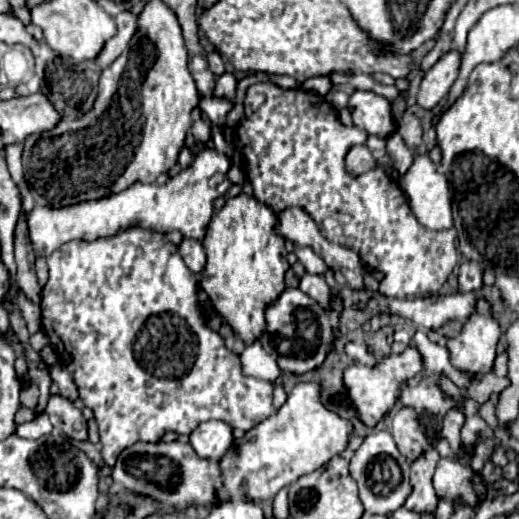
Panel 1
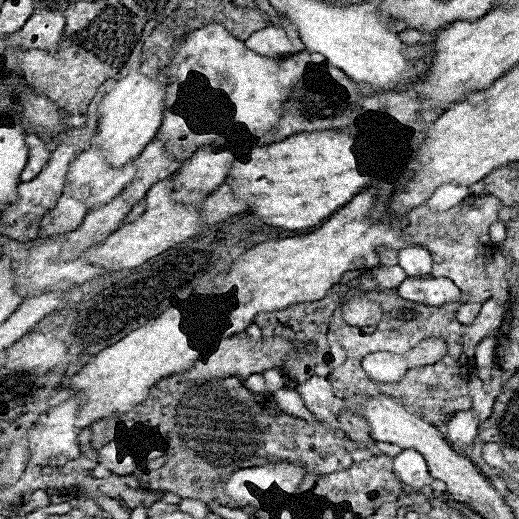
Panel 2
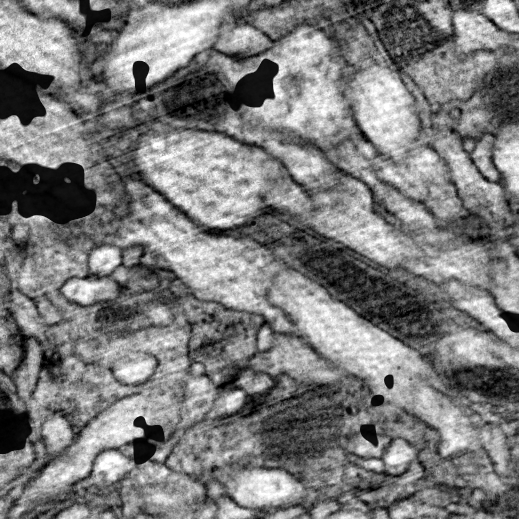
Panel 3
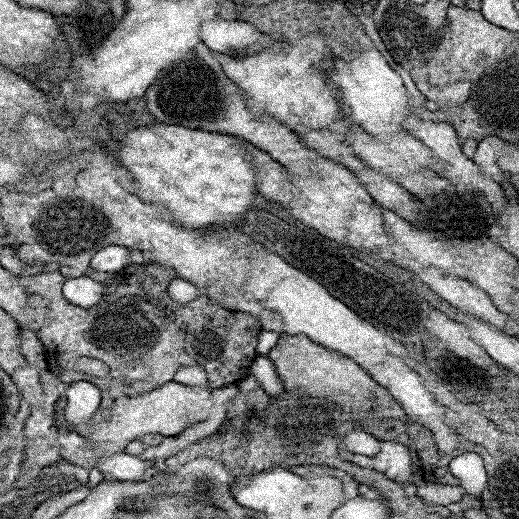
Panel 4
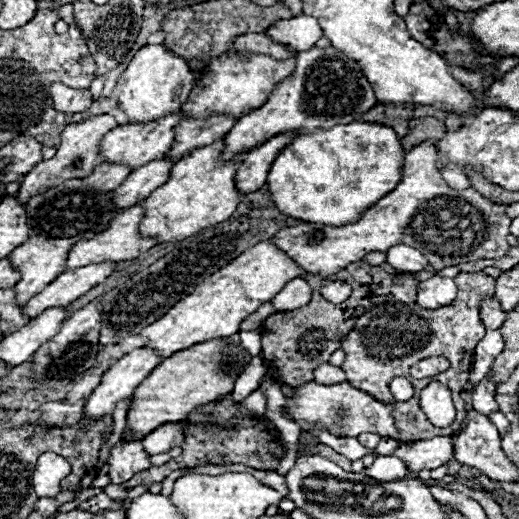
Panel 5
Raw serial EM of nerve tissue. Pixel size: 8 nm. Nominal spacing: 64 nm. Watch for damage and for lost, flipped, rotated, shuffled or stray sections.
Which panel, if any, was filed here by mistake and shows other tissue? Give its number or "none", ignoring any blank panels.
1

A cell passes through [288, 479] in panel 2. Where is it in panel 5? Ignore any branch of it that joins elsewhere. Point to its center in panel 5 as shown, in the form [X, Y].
[220, 510]

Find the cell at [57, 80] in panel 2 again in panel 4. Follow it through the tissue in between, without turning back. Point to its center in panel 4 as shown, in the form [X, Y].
[411, 32]

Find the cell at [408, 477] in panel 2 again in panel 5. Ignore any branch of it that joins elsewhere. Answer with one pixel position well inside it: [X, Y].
[387, 468]

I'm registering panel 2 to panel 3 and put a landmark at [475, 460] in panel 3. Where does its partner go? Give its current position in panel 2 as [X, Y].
[43, 460]

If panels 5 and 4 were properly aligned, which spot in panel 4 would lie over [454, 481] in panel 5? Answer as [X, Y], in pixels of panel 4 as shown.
[64, 481]

